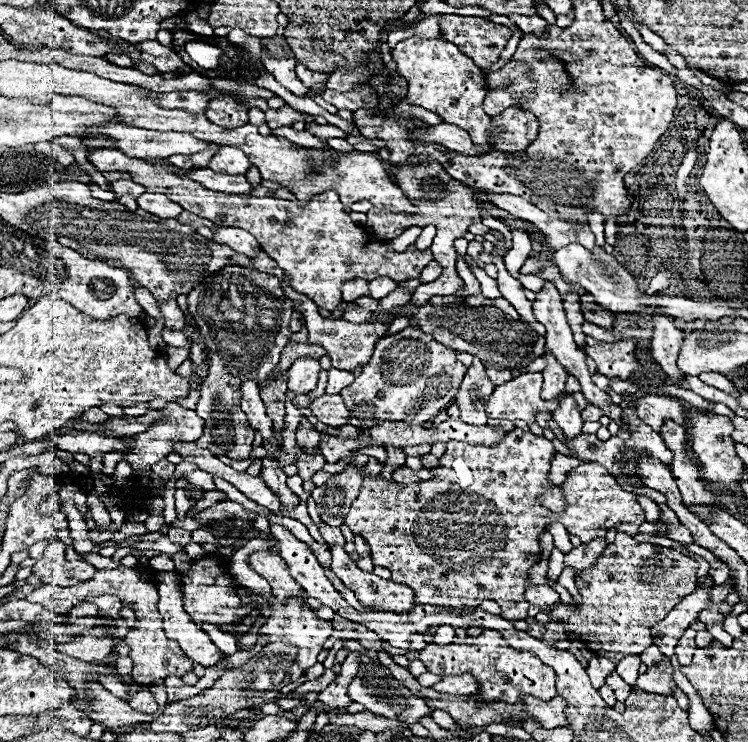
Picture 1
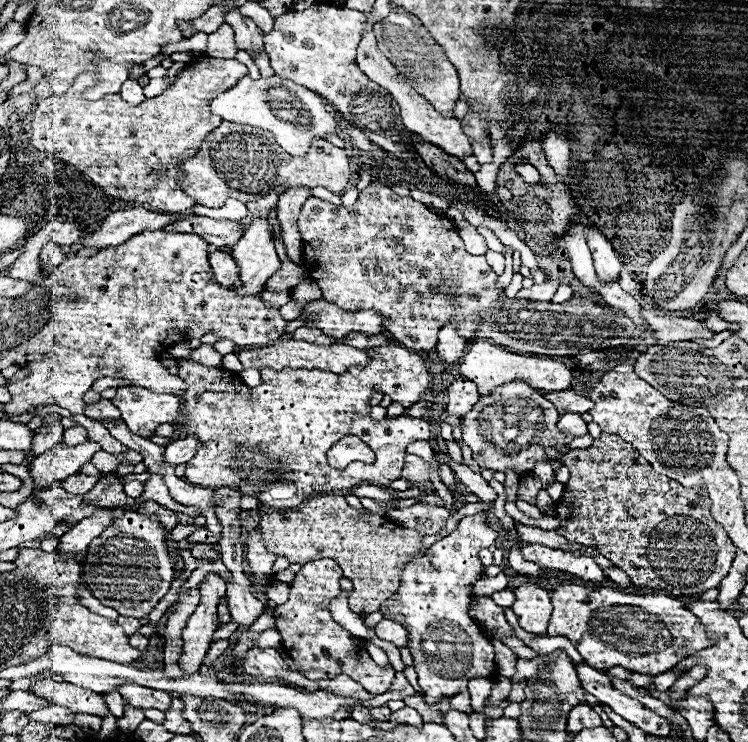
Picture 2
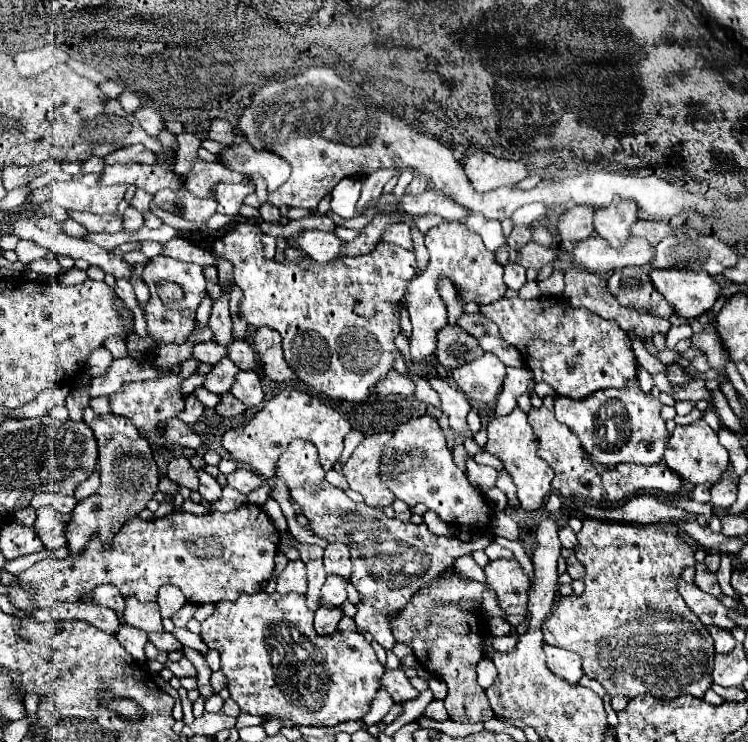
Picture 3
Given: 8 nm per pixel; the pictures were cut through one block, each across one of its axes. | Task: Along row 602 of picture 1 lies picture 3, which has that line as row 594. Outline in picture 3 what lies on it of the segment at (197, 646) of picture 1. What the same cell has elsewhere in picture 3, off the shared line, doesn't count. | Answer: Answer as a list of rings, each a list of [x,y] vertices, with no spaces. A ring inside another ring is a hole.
[[[168,584],[168,586],[162,586],[158,590],[158,600],[156,600],[158,608],[160,608],[160,614],[162,618],[172,618],[184,604],[186,604],[186,598],[184,594],[180,592],[180,588]]]

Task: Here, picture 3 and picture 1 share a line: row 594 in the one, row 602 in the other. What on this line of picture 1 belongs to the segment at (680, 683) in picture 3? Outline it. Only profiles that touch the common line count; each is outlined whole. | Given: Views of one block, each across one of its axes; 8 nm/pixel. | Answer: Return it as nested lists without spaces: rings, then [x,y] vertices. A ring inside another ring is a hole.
[[[618,532],[616,540],[596,560],[596,566],[576,574],[582,604],[558,604],[550,610],[552,620],[544,624],[542,640],[556,644],[572,634],[576,640],[590,644],[588,648],[596,650],[594,654],[618,664],[624,656],[640,654],[652,644],[650,628],[666,618],[680,604],[680,598],[694,592],[696,572],[698,562],[678,550],[636,542],[630,534]]]

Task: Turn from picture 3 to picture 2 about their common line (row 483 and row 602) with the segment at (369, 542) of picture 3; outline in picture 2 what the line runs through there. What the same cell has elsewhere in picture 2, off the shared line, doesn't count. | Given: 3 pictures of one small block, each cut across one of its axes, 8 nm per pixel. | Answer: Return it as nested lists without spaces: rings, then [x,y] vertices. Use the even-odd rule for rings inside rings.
[[[314,560],[302,566],[292,582],[292,592],[286,604],[274,606],[272,618],[274,628],[282,636],[282,646],[290,658],[296,660],[300,672],[310,680],[330,680],[338,674],[346,674],[358,684],[362,684],[372,694],[384,694],[390,690],[394,680],[394,670],[390,666],[382,668],[372,662],[366,646],[360,638],[354,638],[342,626],[338,626],[328,610],[328,602],[340,592],[340,566],[330,560]]]

